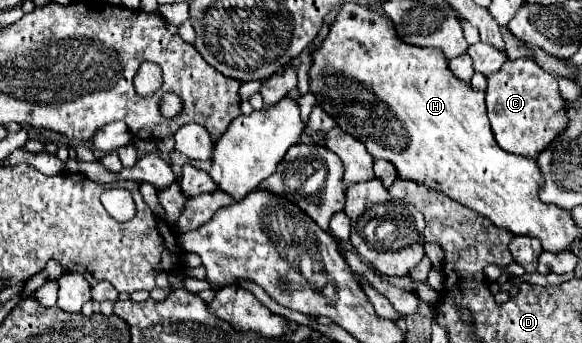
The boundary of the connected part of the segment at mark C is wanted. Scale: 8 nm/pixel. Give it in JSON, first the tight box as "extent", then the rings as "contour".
{"extent":[487,58,565,158],"contour":[[[531,58],[507,60],[499,72],[489,78],[487,94],[487,114],[495,142],[511,154],[533,158],[537,150],[543,150],[553,142],[553,136],[565,126],[565,104],[557,88],[557,80],[551,72],[543,70]]]}

